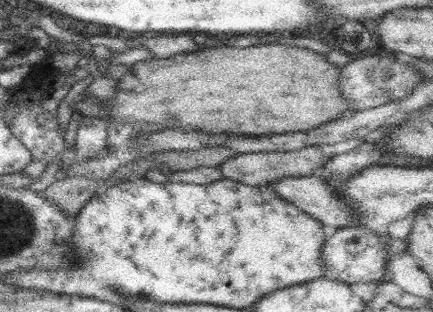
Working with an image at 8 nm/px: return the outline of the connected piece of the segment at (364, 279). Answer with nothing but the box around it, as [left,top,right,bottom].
[321,225,388,285]

